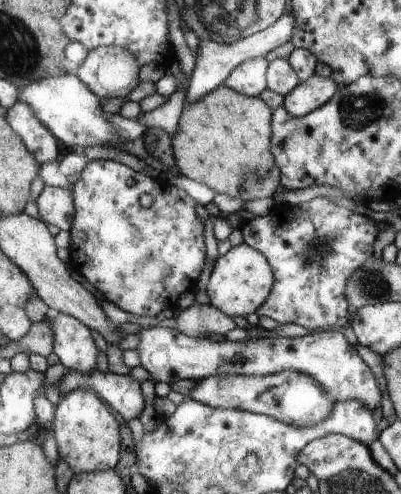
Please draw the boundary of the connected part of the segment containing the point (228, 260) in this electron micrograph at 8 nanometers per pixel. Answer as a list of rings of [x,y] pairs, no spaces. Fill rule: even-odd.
[[[242,243],[231,247],[225,255],[214,261],[206,293],[210,304],[227,316],[247,317],[266,302],[273,290],[274,282],[274,270],[266,256],[258,249]]]

